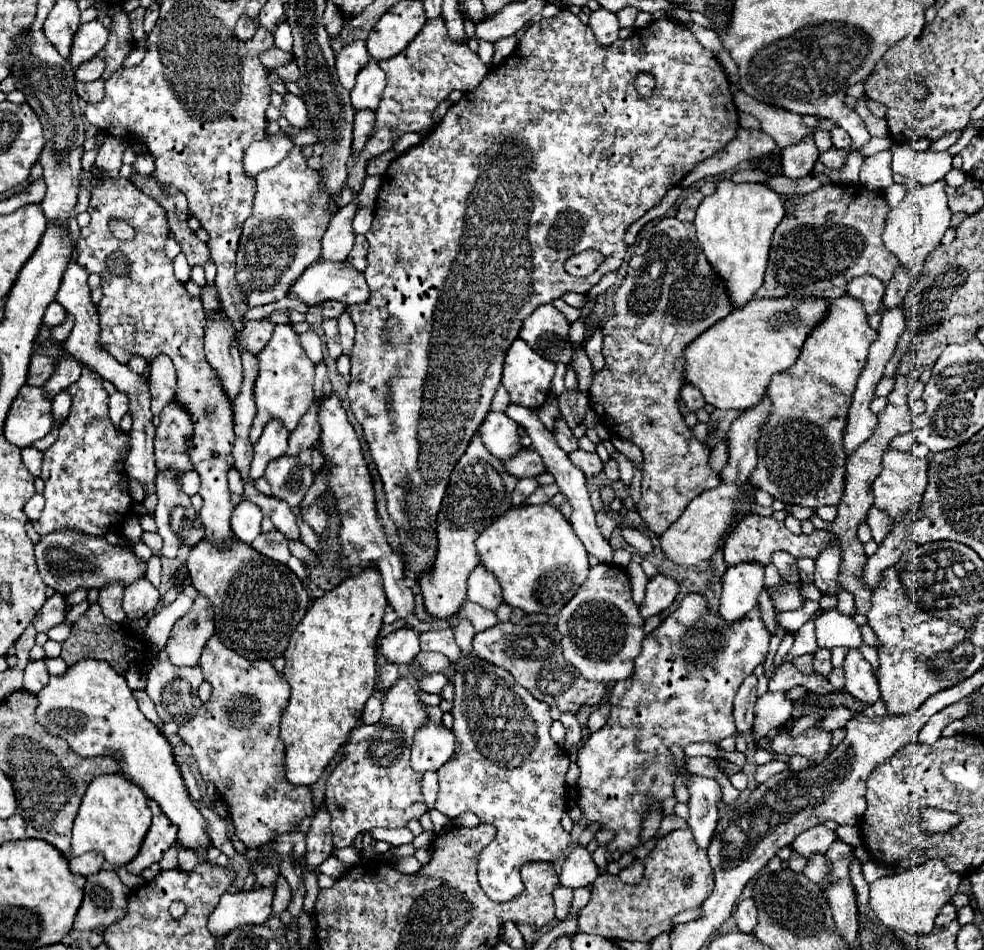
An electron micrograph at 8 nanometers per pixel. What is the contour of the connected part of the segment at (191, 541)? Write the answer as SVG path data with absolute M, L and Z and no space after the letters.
M196 516L196 518L194 518L194 526L192 526L188 538L184 538L184 542L182 542L180 546L194 548L202 538L204 538L204 526L202 526L202 522L200 522L200 516Z

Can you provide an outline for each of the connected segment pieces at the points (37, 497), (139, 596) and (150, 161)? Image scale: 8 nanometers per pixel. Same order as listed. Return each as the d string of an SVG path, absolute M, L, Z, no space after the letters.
M34 494L34 498L26 504L24 512L26 512L26 516L34 522L34 520L40 516L42 508L44 508L44 496L42 496L42 494Z
M140 578L132 586L124 588L124 598L122 598L122 610L130 620L146 616L150 610L156 608L160 598L160 592L146 580Z
M140 154L134 162L134 170L140 174L152 174L154 170L154 158L150 154Z

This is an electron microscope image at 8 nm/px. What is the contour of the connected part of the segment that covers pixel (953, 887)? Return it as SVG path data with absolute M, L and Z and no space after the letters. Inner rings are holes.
M932 858L920 866L908 868L900 874L880 878L870 884L870 904L876 916L892 930L902 930L910 934L930 934L934 920L944 904L956 894L962 876L956 876L940 858Z

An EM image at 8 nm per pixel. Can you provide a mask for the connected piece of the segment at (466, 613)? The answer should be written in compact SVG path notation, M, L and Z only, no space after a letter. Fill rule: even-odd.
M466 602L466 606L456 614L456 620L462 619L470 620L476 632L482 632L498 624L498 618L494 612L484 610L482 606L476 606L474 602Z

